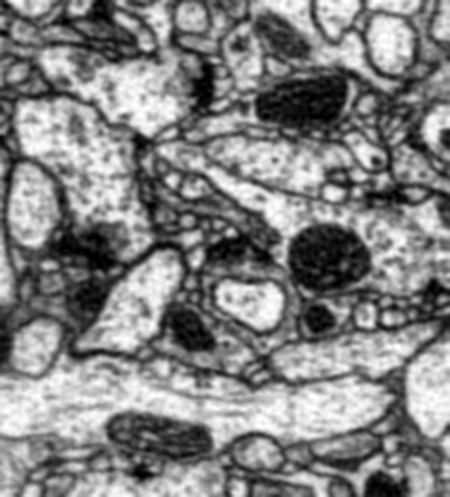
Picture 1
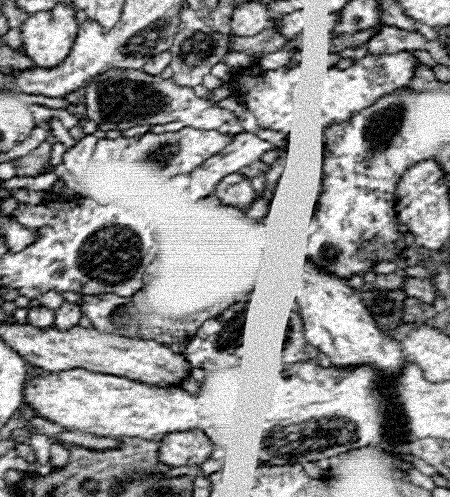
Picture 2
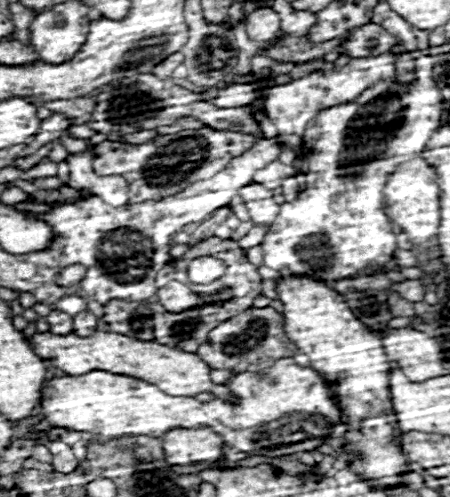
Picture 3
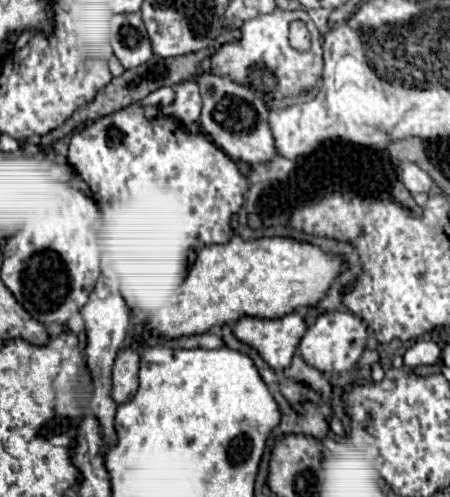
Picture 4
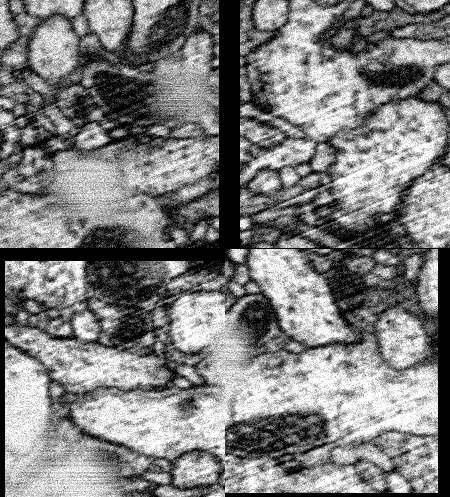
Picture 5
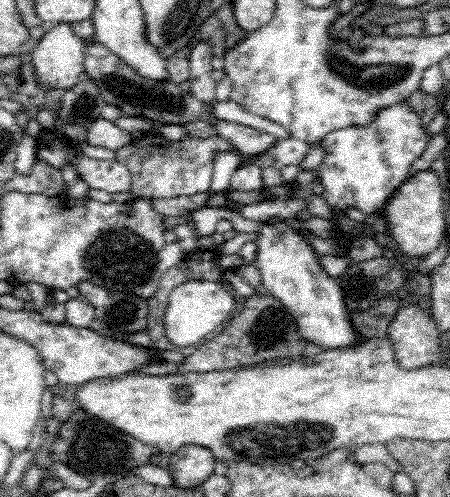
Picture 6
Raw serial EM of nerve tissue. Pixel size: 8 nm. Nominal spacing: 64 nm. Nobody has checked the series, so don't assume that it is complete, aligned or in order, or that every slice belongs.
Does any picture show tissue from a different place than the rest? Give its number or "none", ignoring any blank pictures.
4

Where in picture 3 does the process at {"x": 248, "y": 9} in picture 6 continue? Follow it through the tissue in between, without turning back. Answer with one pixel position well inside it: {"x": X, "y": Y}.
{"x": 263, "y": 25}

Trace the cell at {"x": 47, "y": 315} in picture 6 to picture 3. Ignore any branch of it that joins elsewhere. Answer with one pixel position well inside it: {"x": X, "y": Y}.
{"x": 60, "y": 323}

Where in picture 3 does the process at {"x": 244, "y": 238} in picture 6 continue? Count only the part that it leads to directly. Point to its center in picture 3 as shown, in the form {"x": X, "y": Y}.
{"x": 338, "y": 225}

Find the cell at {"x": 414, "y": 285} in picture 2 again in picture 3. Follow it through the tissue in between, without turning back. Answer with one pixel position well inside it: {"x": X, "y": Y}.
{"x": 411, "y": 290}

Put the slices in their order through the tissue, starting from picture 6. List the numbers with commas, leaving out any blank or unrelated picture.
6, 5, 1, 2, 3

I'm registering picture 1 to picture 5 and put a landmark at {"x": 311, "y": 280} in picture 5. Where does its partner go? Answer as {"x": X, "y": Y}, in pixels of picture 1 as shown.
{"x": 125, "y": 285}

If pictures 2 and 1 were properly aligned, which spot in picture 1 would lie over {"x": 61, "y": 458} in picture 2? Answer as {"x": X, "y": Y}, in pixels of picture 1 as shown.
{"x": 369, "y": 462}

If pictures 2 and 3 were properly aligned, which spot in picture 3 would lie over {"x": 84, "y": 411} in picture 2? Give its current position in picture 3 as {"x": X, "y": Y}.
{"x": 100, "y": 414}

